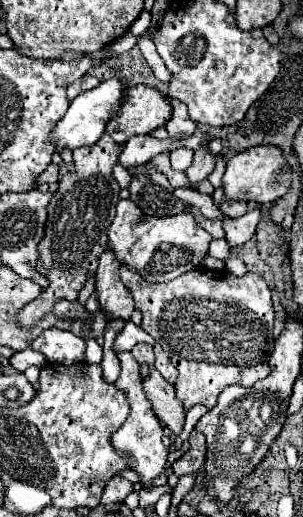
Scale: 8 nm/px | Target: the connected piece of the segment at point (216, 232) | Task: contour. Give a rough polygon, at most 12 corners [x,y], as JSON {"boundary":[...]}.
{"boundary":[[196,208],[184,211],[192,213],[196,223],[214,239],[225,237],[222,220],[209,220]]}

